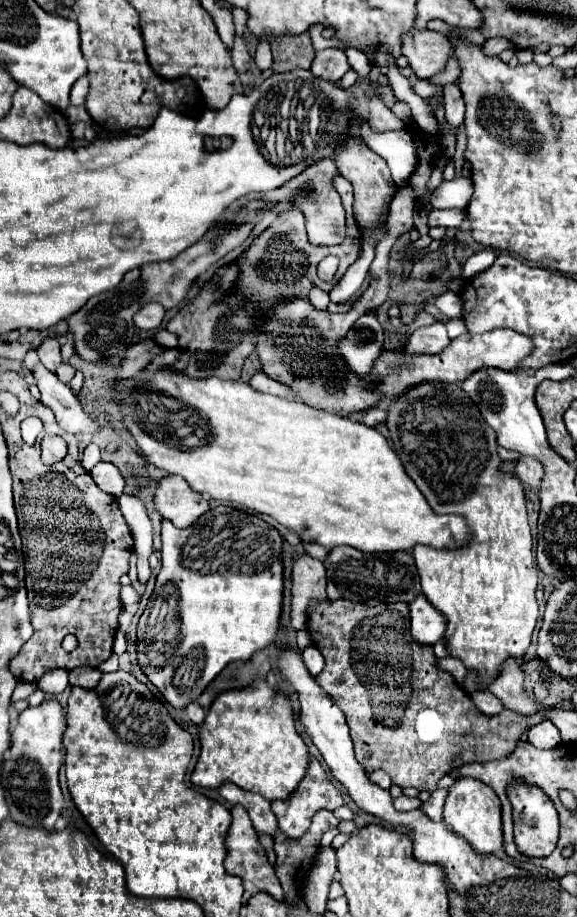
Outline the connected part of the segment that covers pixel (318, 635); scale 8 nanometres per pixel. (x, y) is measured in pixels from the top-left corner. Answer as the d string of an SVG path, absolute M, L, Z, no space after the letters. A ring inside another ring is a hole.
M345 599L315 601L309 603L307 617L307 631L311 635L311 641L325 657L325 669L315 677L317 683L345 713L355 745L355 757L359 759L359 763L363 763L367 773L383 769L391 777L393 785L415 787L419 791L433 793L437 789L437 781L449 771L459 769L461 765L509 757L515 751L515 745L525 733L525 729L541 721L533 717L515 715L507 709L493 717L483 715L467 697L467 693L459 689L453 677L437 667L433 647L419 645L411 639L407 621L403 621L403 617L409 617L409 607L405 603L381 603L377 607L367 607ZM421 709L435 709L443 717L443 733L431 743L423 743L415 733L415 719Z

